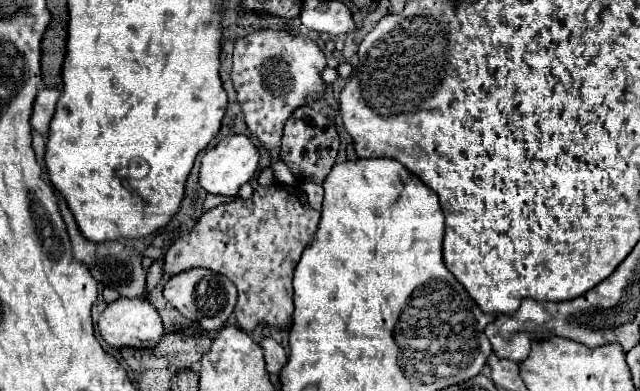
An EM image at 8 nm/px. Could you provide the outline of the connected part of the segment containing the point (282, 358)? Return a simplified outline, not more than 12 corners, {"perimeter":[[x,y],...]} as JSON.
{"perimeter":[[272,337],[258,345],[264,349],[268,373],[278,375],[286,351]]}

